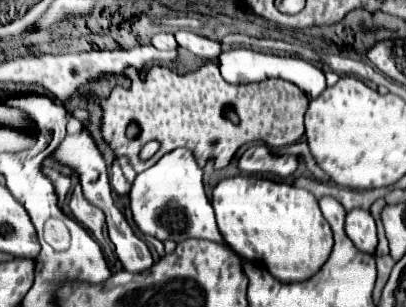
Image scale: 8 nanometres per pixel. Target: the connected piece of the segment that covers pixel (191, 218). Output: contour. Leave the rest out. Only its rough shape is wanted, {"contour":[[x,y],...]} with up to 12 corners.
{"contour":[[189,149],[139,173],[129,207],[161,241],[227,245]]}

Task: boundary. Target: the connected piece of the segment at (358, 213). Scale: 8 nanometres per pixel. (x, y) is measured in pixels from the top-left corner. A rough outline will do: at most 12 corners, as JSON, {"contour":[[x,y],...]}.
{"contour":[[349,211],[345,231],[357,249],[375,253],[375,219]]}

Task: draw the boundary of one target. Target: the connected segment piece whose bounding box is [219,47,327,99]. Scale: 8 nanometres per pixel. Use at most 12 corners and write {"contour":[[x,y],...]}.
{"contour":[[251,49],[219,55],[227,83],[269,77],[297,85],[315,99],[327,85],[323,71],[299,57]]}

